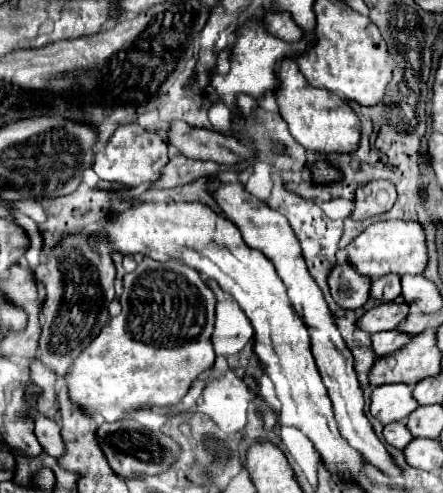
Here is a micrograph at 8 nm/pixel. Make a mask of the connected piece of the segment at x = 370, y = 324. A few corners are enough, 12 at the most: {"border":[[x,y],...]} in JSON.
{"border":[[403,297],[365,311],[359,325],[369,333],[395,329],[407,315]]}

